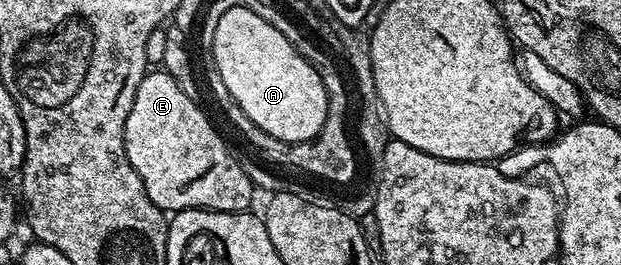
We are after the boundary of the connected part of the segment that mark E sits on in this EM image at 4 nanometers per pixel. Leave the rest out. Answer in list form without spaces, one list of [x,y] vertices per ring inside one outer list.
[[[164,69],[150,70],[135,93],[135,105],[131,105],[131,113],[127,113],[127,125],[125,126],[125,152],[127,157],[131,161],[135,173],[139,173],[139,177],[147,189],[147,197],[151,197],[151,201],[155,201],[155,205],[161,211],[166,213],[179,211],[248,211],[254,206],[252,204],[253,194],[255,194],[253,182],[247,177],[244,166],[240,162],[237,164],[236,157],[229,152],[228,145],[221,140],[220,133],[213,128],[212,121],[197,108],[195,99],[192,94],[184,92]]]

